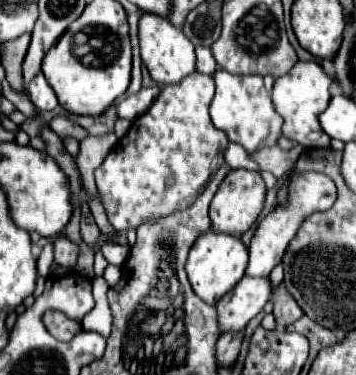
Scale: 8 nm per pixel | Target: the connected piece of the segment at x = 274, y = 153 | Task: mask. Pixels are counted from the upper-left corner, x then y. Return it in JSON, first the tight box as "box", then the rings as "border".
{"box":[251,145,305,177],"border":[[[295,145],[291,151],[283,151],[279,147],[271,147],[271,149],[261,149],[261,151],[253,153],[251,157],[261,165],[263,171],[273,173],[275,177],[283,177],[285,173],[289,173],[289,171],[295,169],[293,157],[295,157],[295,163],[297,163],[297,159],[299,159],[299,155],[303,151],[305,149],[301,145]]]}

